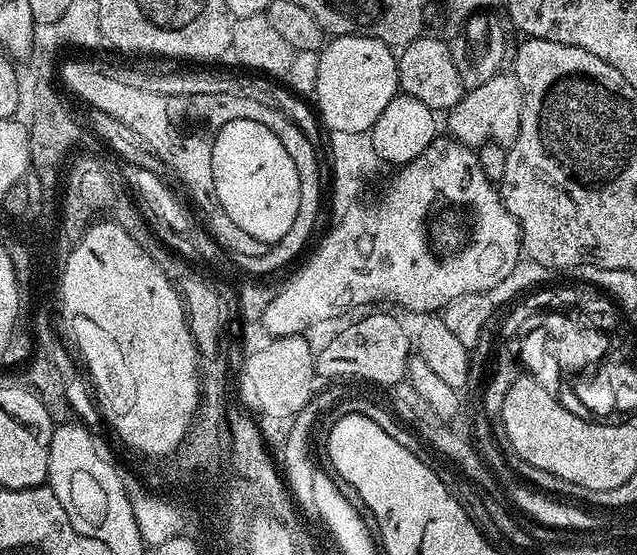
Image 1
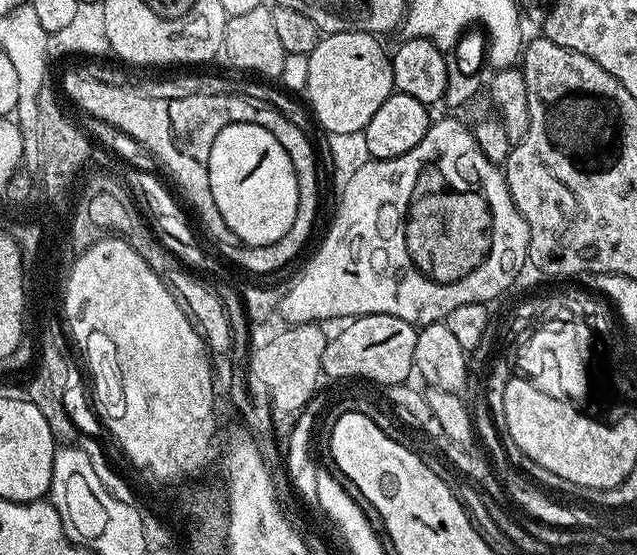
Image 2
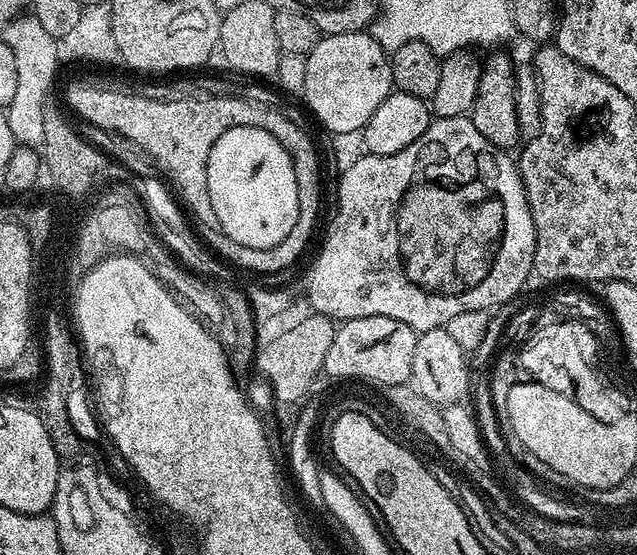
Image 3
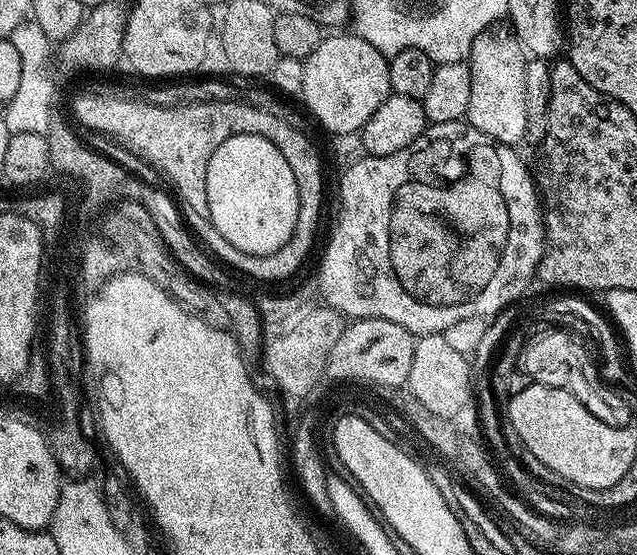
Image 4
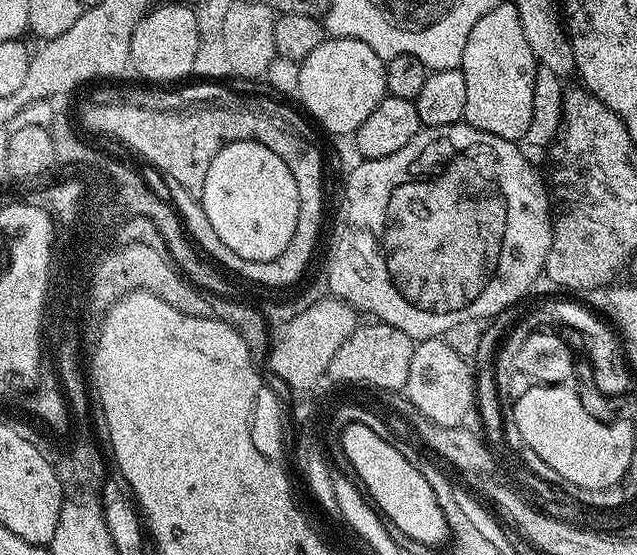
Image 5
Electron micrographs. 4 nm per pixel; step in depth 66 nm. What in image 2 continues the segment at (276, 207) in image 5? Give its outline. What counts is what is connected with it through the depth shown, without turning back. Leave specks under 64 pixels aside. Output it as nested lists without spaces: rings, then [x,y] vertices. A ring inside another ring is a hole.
[[[231,124],[214,138],[214,147],[210,149],[210,189],[214,194],[215,205],[226,220],[230,230],[234,230],[241,245],[264,247],[278,242],[290,226],[296,223],[298,214],[298,178],[294,174],[294,162],[290,162],[290,154],[282,150],[282,142],[270,134],[270,130],[262,130],[262,126],[253,124]]]

